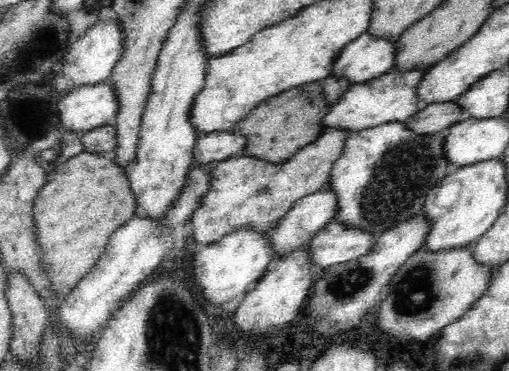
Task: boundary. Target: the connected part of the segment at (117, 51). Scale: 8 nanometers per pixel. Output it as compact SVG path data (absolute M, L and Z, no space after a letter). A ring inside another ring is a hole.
M117 16L107 21L97 21L75 43L68 46L63 67L54 76L53 85L61 92L66 92L83 84L107 81L115 65L122 59L125 48L122 21Z

